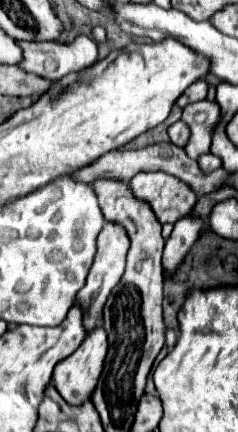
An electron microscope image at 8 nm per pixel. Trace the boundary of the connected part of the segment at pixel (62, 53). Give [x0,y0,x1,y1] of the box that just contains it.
[17,36,97,80]

